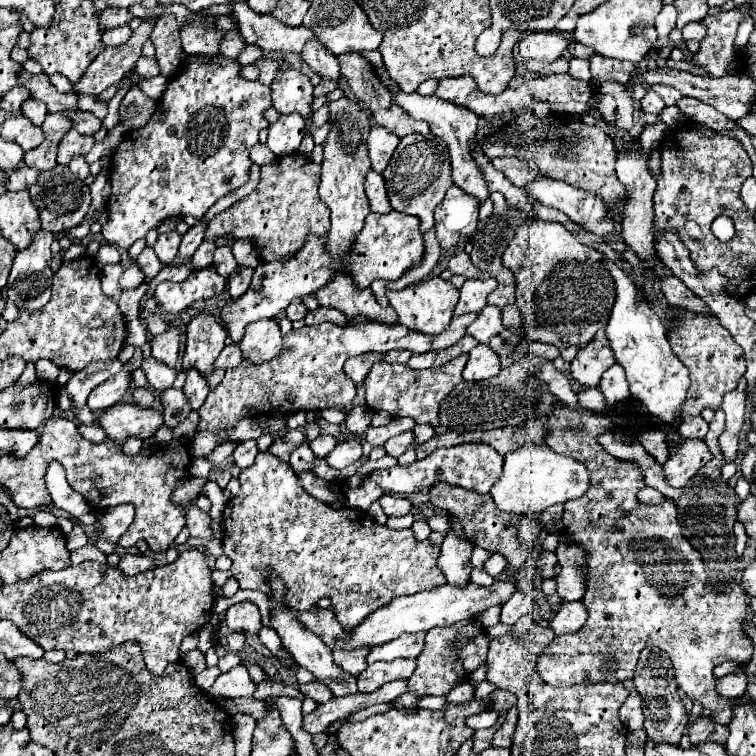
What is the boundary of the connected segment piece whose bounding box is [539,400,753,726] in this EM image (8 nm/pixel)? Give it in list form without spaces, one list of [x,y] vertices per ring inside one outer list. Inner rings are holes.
[[[627,400],[627,404],[611,408],[605,414],[585,414],[585,408],[573,410],[563,402],[555,402],[547,424],[551,432],[547,434],[545,444],[553,452],[583,462],[590,472],[589,488],[585,496],[577,500],[568,500],[563,510],[563,534],[569,534],[583,548],[585,566],[577,570],[585,576],[585,596],[581,598],[581,602],[585,604],[589,616],[577,632],[557,636],[551,642],[549,650],[541,654],[541,678],[551,686],[625,682],[634,677],[635,664],[641,650],[647,646],[657,646],[669,654],[679,690],[683,690],[691,700],[699,702],[705,710],[709,710],[709,718],[715,724],[729,726],[733,720],[735,698],[723,698],[721,694],[717,694],[717,678],[713,674],[713,668],[725,660],[735,660],[741,664],[751,660],[753,642],[743,628],[743,624],[747,622],[747,594],[737,582],[729,582],[723,592],[707,588],[707,584],[713,580],[707,576],[701,554],[695,548],[691,548],[689,540],[681,532],[681,524],[677,520],[677,506],[669,500],[659,506],[641,504],[637,500],[637,492],[647,484],[643,480],[643,472],[639,472],[639,466],[629,460],[613,457],[597,444],[597,438],[603,432],[629,430],[635,434],[643,430],[665,430],[665,424],[659,424],[659,420],[655,420],[655,416],[647,412],[645,404],[639,404],[635,410],[635,400]],[[603,658],[613,658],[619,662],[615,678],[612,679],[612,673],[606,673],[601,668]]]

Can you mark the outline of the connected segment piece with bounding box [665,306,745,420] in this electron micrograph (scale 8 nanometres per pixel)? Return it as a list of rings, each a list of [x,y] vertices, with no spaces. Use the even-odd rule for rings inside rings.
[[[667,306],[665,314],[673,324],[673,328],[667,332],[667,340],[673,352],[691,372],[691,386],[679,410],[679,418],[683,420],[687,416],[699,416],[703,408],[719,410],[723,396],[735,390],[739,378],[745,374],[745,360],[741,346],[731,338],[727,328],[721,326],[719,318],[713,312],[697,314],[679,306]]]

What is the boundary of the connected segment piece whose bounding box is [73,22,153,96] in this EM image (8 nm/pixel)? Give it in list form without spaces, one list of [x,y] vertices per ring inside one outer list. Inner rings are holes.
[[[141,22],[141,26],[131,34],[131,38],[117,48],[105,48],[87,68],[83,78],[73,84],[77,92],[99,96],[109,86],[117,84],[127,72],[135,68],[135,62],[141,56],[143,44],[149,40],[153,22]]]

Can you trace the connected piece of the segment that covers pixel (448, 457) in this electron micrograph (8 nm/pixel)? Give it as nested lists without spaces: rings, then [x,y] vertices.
[[[459,444],[451,448],[437,448],[423,460],[413,462],[411,466],[393,466],[389,470],[375,470],[369,476],[351,476],[339,482],[339,488],[349,506],[367,510],[379,496],[383,494],[413,494],[425,488],[431,488],[437,482],[447,482],[453,486],[461,486],[479,494],[487,494],[495,484],[503,468],[503,458],[487,444]]]

